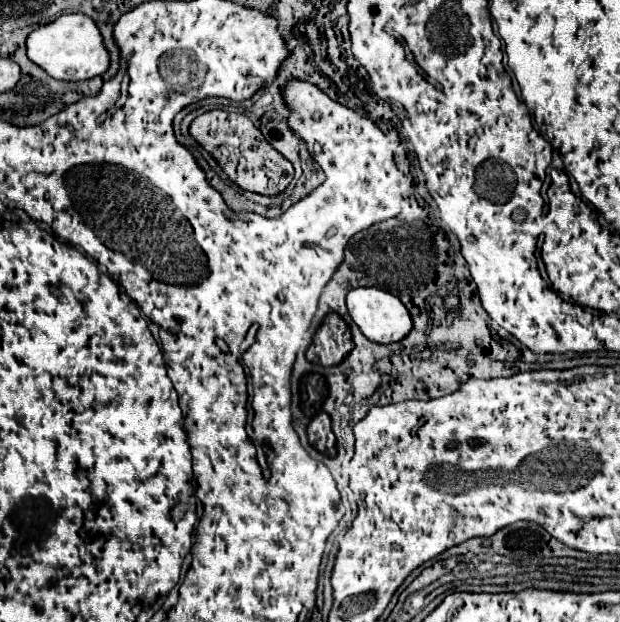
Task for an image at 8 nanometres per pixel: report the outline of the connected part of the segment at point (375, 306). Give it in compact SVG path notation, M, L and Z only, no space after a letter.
M357 287L357 289L351 289L349 295L347 295L347 309L349 309L351 319L361 329L361 333L369 341L379 343L379 345L397 343L397 341L405 339L411 333L411 329L413 329L413 321L411 321L411 315L409 315L407 307L397 297L393 297L391 293L381 291L377 287Z

